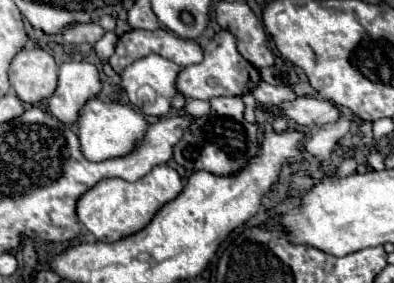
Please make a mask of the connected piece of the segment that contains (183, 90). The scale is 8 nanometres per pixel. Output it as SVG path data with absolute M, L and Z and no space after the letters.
M220 30L206 46L206 58L200 64L186 66L178 74L178 92L186 98L210 100L214 96L244 96L252 92L252 88L260 82L258 70L246 62L240 52L236 50L236 38L228 30Z

